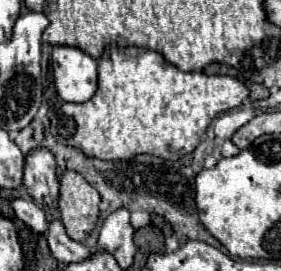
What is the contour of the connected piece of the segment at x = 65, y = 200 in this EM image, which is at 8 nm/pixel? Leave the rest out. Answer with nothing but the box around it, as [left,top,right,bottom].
[60,171,100,241]

